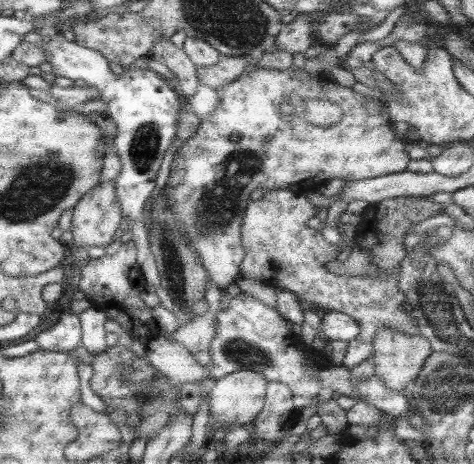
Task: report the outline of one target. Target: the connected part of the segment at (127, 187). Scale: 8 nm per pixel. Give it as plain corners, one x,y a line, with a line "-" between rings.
29,32
22,41
41,46
45,61
51,65
51,73
55,76
74,82
81,80
99,91
98,99
105,104
102,116
113,120
113,127
117,128
112,147
121,167
117,177
112,179
114,194
125,222
131,225
134,221
141,221
143,206
154,189
161,158
175,134
179,97
172,84
158,73
135,65
125,66
123,72
115,76
109,70
108,61
99,52
66,41
60,32
52,37

